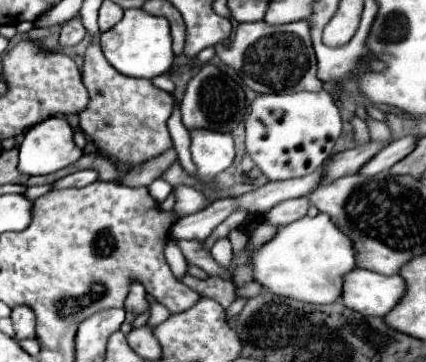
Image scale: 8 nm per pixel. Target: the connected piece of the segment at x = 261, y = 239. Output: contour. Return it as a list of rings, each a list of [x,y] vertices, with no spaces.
[[[262,222],[262,224],[250,234],[248,244],[250,244],[250,246],[260,246],[260,244],[268,242],[268,240],[274,236],[274,232],[276,232],[276,226],[270,226],[270,224]]]

